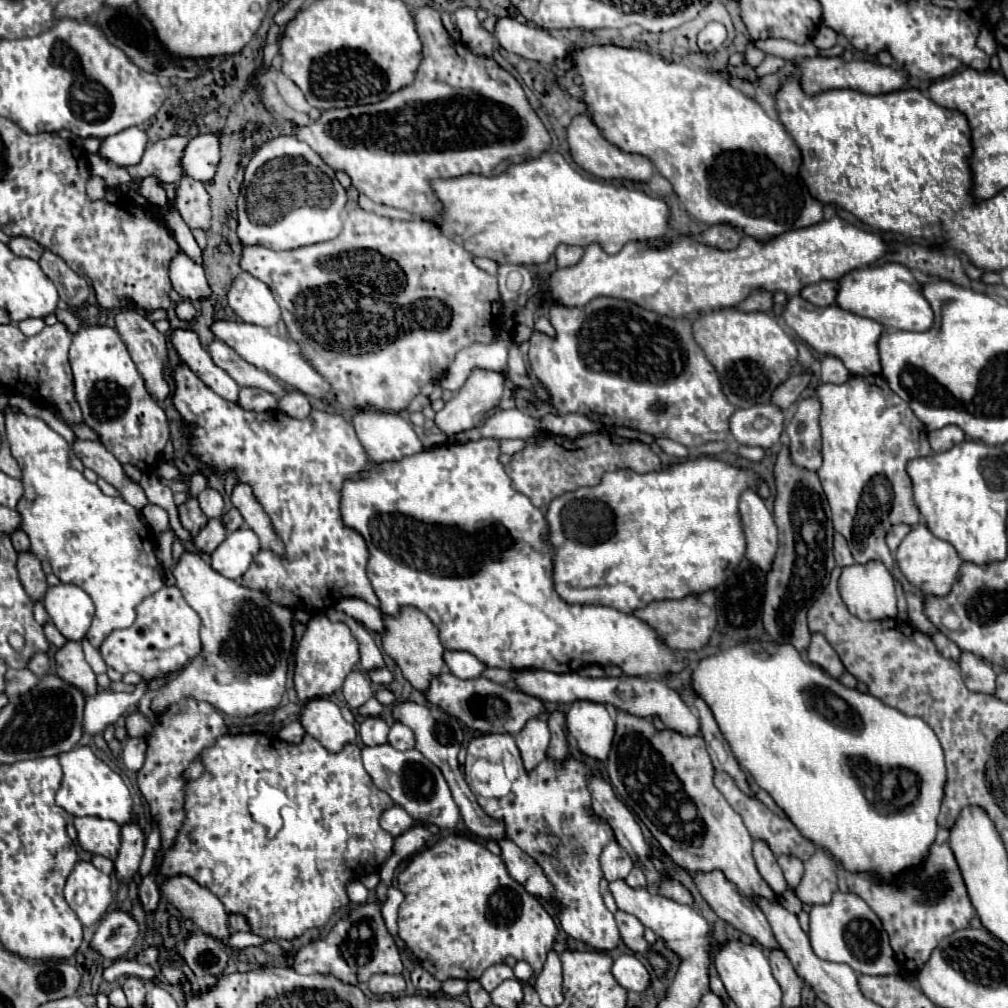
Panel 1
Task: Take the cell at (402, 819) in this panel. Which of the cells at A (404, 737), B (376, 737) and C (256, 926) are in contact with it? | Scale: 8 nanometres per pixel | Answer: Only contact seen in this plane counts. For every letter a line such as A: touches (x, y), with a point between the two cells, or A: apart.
A: apart
B: apart
C: touches (381, 826)

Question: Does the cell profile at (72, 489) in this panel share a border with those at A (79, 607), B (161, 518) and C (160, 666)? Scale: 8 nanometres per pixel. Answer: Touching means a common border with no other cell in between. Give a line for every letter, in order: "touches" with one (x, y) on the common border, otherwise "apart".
A: touches (91, 600)
B: touches (146, 524)
C: touches (135, 616)

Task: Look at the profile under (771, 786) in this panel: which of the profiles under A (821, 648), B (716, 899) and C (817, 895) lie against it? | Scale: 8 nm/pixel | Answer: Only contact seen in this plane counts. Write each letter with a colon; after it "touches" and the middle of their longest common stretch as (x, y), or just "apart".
A: touches (820, 666)
B: apart
C: touches (828, 851)

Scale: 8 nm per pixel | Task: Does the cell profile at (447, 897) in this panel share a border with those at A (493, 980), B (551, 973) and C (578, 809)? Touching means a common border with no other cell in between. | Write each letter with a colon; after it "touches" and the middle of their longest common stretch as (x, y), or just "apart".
A: touches (490, 966)
B: touches (544, 961)
C: touches (555, 919)

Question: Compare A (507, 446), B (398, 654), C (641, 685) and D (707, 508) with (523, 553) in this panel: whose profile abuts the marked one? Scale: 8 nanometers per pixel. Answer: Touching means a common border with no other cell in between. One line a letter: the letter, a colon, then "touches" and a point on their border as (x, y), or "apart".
A: touches (499, 447)
B: touches (424, 615)
C: touches (544, 668)
D: touches (555, 587)

